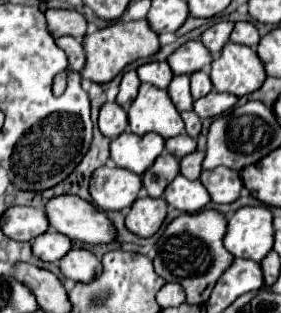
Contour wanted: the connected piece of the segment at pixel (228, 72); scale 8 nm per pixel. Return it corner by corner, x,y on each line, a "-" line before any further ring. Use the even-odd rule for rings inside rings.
227,42
221,56
211,64
211,82
217,92
245,96
255,92
265,78
263,62
249,46

